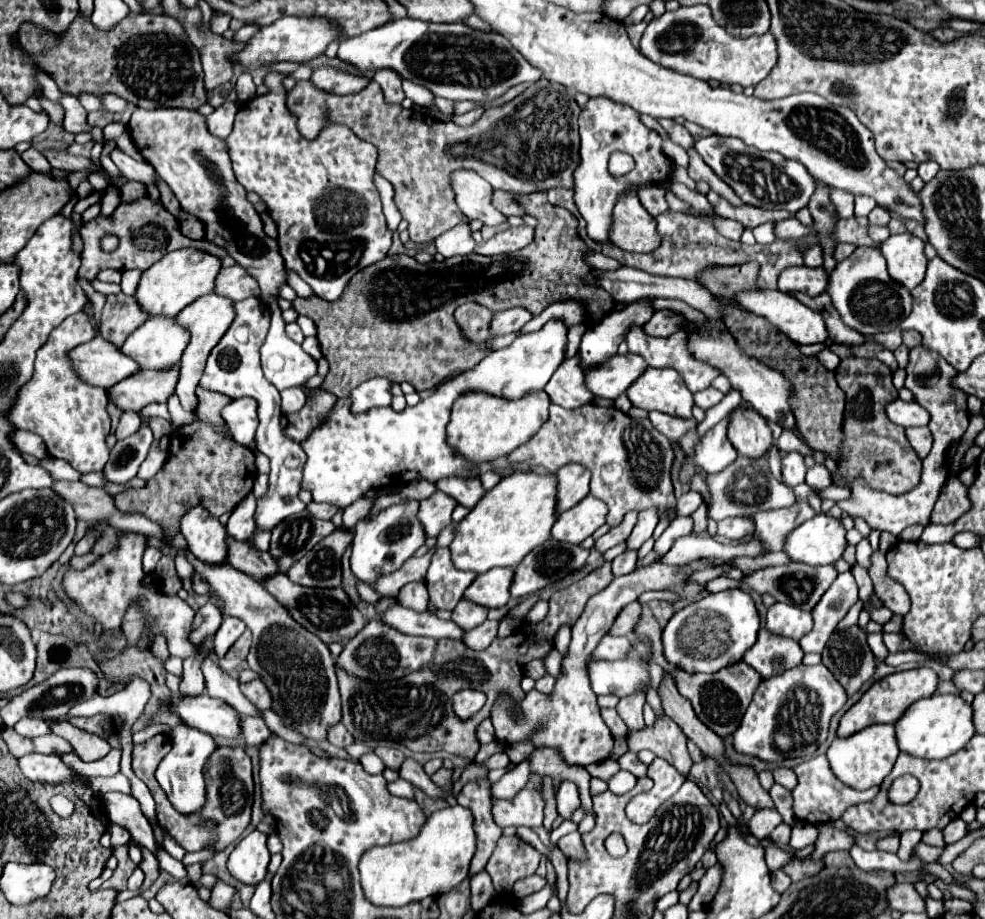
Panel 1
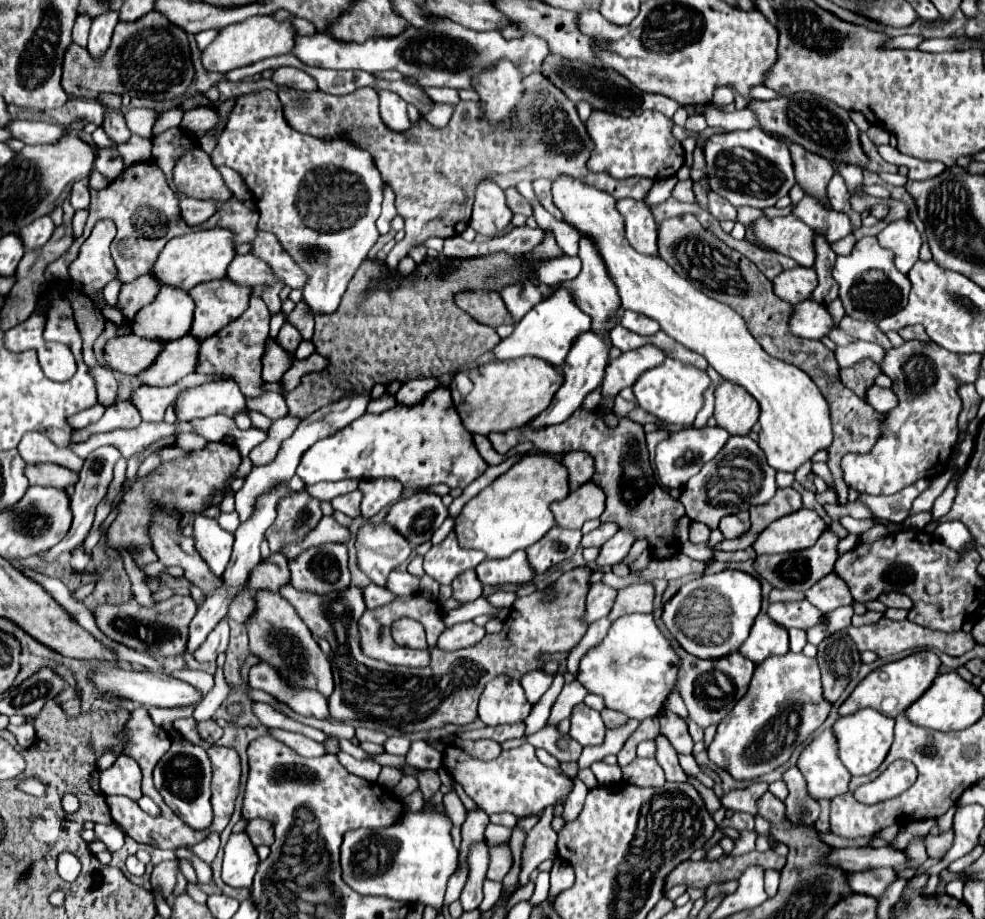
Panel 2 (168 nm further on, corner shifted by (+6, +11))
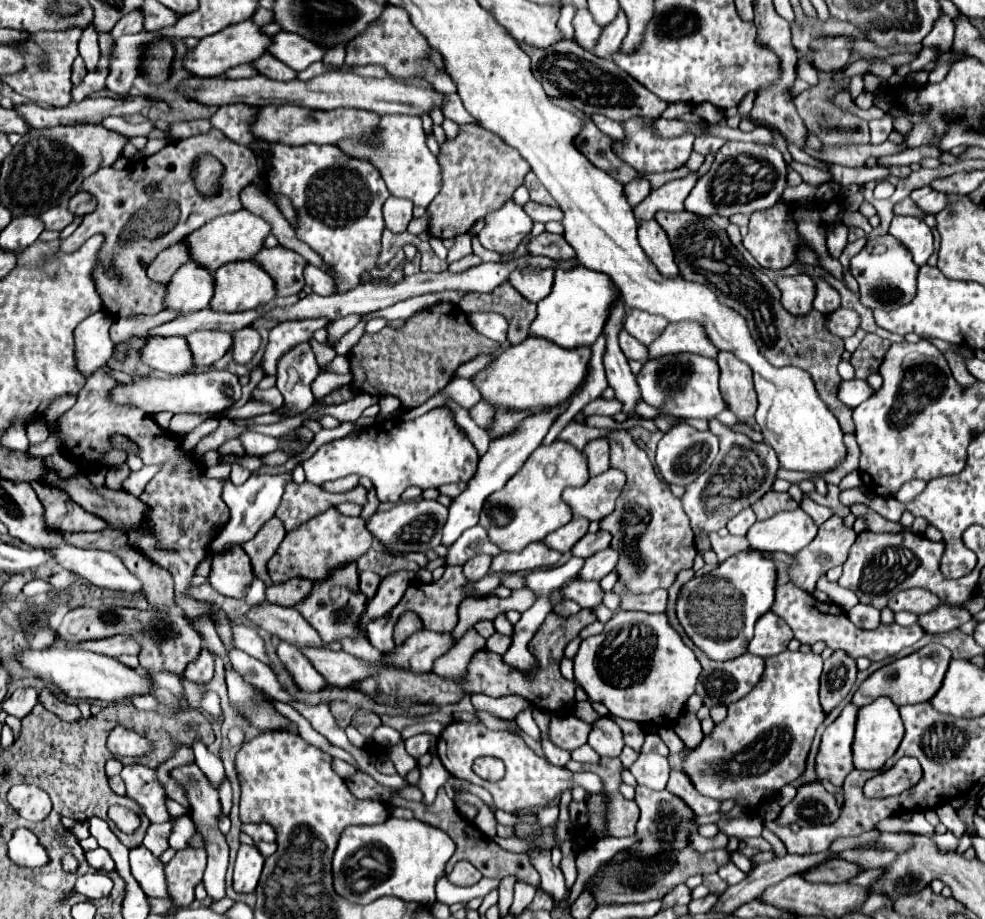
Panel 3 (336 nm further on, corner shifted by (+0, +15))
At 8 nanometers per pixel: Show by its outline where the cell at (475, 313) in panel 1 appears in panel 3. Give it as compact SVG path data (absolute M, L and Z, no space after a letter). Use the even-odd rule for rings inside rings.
M509 282L497 286L491 294L469 292L459 302L461 310L467 314L473 312L497 312L507 318L509 344L519 344L529 336L529 324L537 316L537 304L525 300Z

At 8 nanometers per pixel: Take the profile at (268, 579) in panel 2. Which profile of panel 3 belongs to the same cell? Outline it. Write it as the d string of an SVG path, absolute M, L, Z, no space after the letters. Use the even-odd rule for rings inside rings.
M293 578L283 584L271 584L267 588L267 600L271 604L281 604L281 606L291 608L299 604L305 596L309 596L311 588L313 588L313 582L303 580L303 578Z

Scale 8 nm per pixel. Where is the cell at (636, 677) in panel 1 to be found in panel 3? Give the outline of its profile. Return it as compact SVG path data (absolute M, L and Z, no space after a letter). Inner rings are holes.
M619 610L605 624L605 630L601 634L589 636L581 642L579 652L573 658L573 672L575 682L587 692L589 700L605 704L613 716L643 722L649 726L673 726L675 720L683 714L689 696L695 694L701 664L695 658L695 652L685 646L681 636L671 628L665 614Z

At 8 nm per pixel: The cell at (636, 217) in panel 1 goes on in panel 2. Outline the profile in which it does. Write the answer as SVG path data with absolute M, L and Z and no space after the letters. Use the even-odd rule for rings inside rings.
M623 198L617 208L625 220L625 238L641 254L657 254L657 224L647 204Z

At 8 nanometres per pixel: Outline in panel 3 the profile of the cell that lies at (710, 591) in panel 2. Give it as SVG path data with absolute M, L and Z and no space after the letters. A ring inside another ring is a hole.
M749 548L727 558L715 570L695 576L691 582L687 582L679 592L677 618L687 636L709 658L717 662L733 660L747 652L757 618L769 612L775 600L775 582L777 568L773 560Z

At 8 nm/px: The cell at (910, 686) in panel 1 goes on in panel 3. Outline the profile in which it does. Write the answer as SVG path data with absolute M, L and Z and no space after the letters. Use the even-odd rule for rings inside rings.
M929 644L925 648L921 648L919 652L911 654L911 656L905 656L905 658L899 658L883 668L879 668L877 672L873 672L859 688L857 692L853 694L853 704L855 706L865 706L869 702L873 702L875 698L879 696L887 696L891 698L897 706L905 706L905 704L917 704L917 702L927 702L935 696L935 692L941 688L941 682L943 682L943 676L947 672L947 666L949 666L949 660L951 660L951 652L943 646L943 644ZM927 662L933 662L935 664L935 670L929 672L925 670Z

